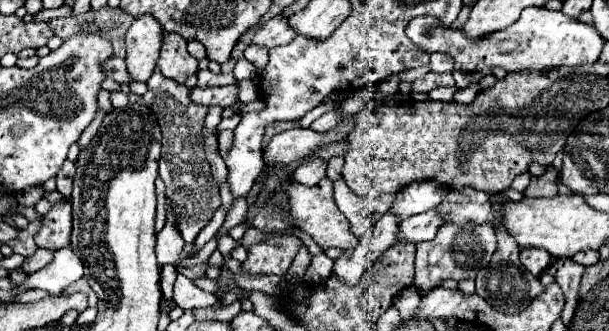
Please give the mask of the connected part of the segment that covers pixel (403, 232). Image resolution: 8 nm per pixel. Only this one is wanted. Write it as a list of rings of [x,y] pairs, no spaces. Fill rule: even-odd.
[[[432,207],[428,211],[424,211],[424,213],[412,215],[412,217],[402,221],[402,225],[400,225],[400,241],[412,241],[412,243],[428,241],[438,233],[438,229],[442,225],[444,225],[444,221],[442,221],[440,211],[436,207]]]

